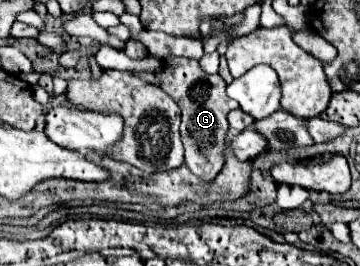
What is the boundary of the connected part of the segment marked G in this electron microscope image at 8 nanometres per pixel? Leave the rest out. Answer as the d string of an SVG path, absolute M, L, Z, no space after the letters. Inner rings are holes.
M168 57L170 69L158 73L160 87L178 103L182 109L182 143L186 151L186 165L200 179L214 179L224 165L224 147L228 121L226 115L238 107L234 99L226 95L226 81L220 75L208 75L200 69L198 61L186 57Z

